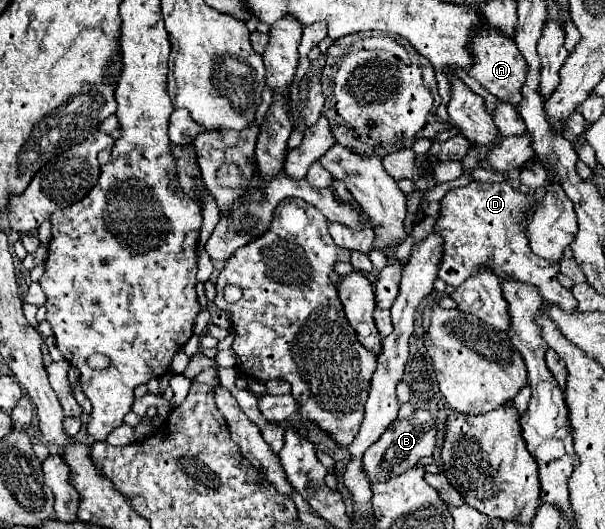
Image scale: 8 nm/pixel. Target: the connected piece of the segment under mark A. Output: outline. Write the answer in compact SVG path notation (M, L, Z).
M483 25L481 29L475 31L477 35L473 35L471 39L471 53L473 53L473 65L469 69L469 75L475 77L491 95L517 105L521 101L521 87L525 85L525 77L527 77L527 61L523 59L523 55L517 51L517 45L513 43L513 39L507 39L505 35L501 35L501 31Z

